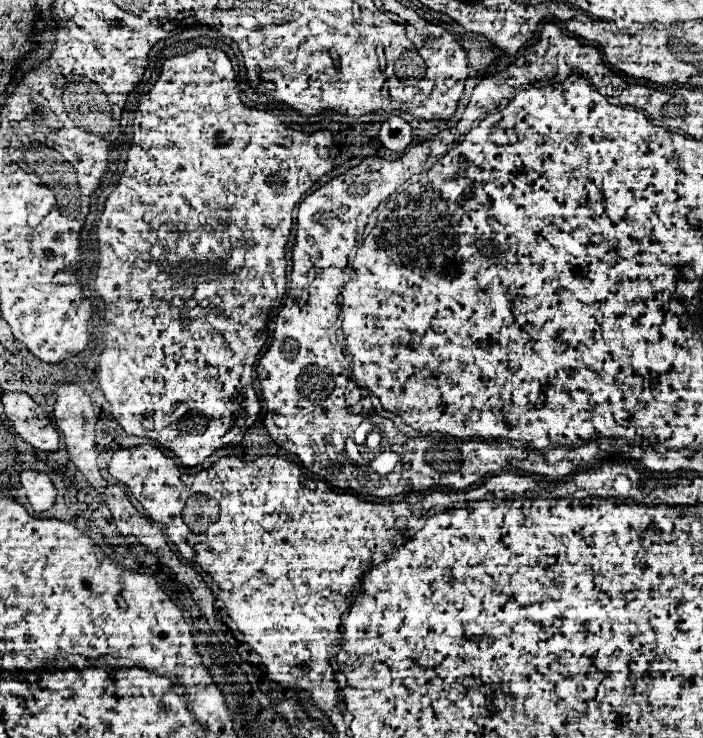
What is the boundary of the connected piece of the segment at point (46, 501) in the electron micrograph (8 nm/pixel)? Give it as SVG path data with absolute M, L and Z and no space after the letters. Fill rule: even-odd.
M33 470L21 472L21 486L25 488L27 500L35 512L45 512L53 506L57 492L45 474Z

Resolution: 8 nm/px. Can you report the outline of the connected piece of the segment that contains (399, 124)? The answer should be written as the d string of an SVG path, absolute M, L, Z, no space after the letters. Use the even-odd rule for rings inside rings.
M393 114L389 120L385 120L381 124L381 132L379 132L379 140L385 148L393 150L393 152L403 152L409 144L411 144L411 126L407 120L403 120L401 116Z

